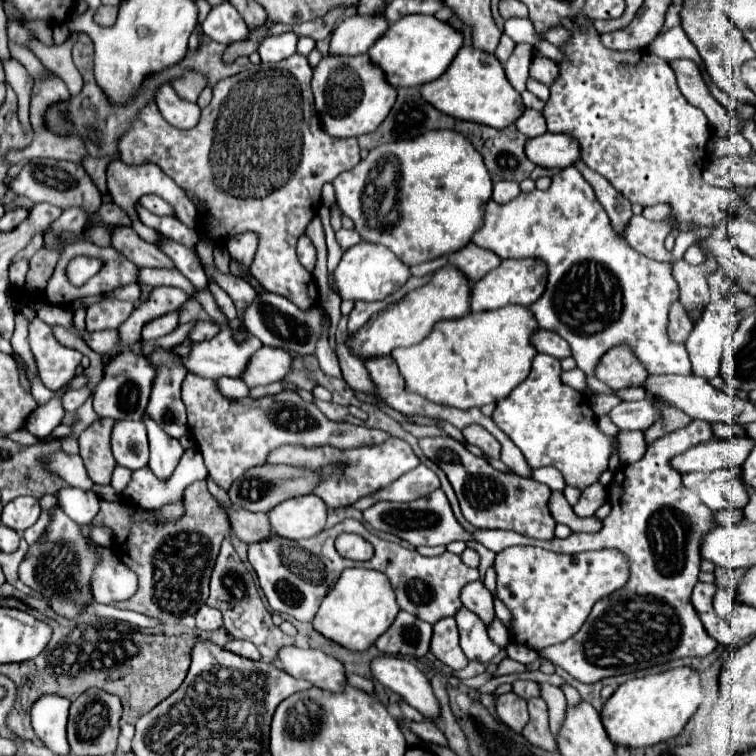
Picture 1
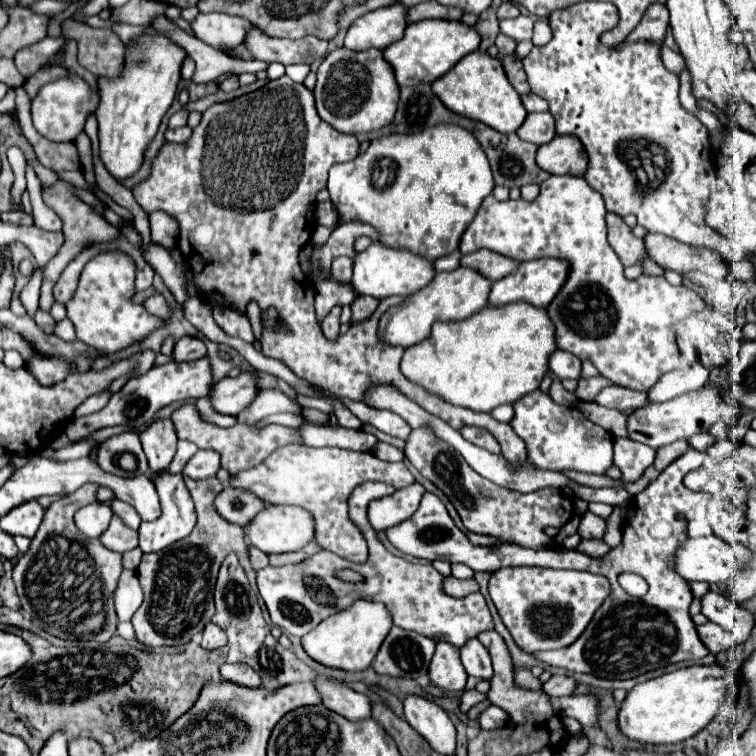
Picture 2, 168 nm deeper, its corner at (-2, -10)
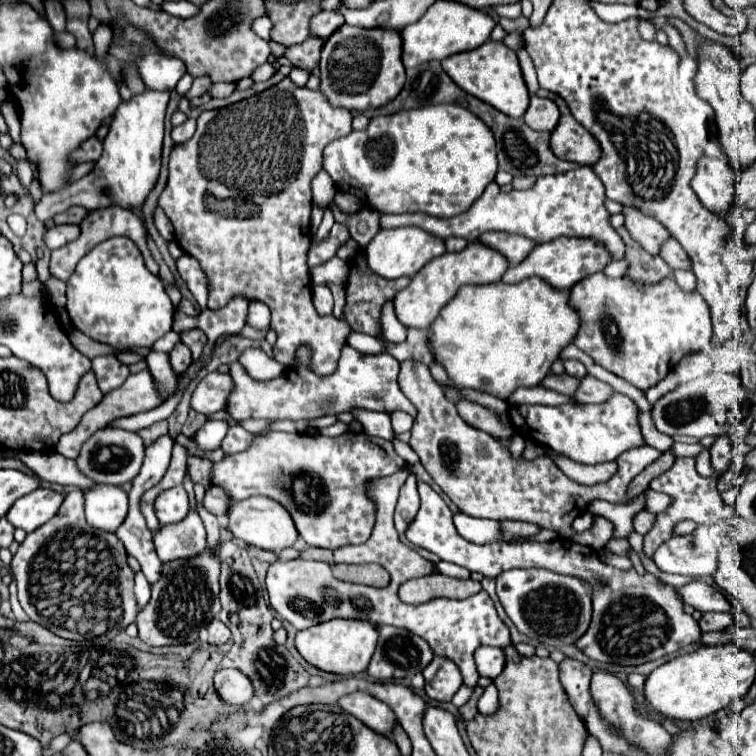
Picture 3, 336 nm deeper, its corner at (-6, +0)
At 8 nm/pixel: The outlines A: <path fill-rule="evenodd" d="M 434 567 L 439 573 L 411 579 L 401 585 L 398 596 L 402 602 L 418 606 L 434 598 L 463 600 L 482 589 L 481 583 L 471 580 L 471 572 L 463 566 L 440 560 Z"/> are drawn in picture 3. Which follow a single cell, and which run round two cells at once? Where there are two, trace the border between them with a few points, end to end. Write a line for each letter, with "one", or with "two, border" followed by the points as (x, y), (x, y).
A: two, border (439, 573), (459, 579), (469, 579)

